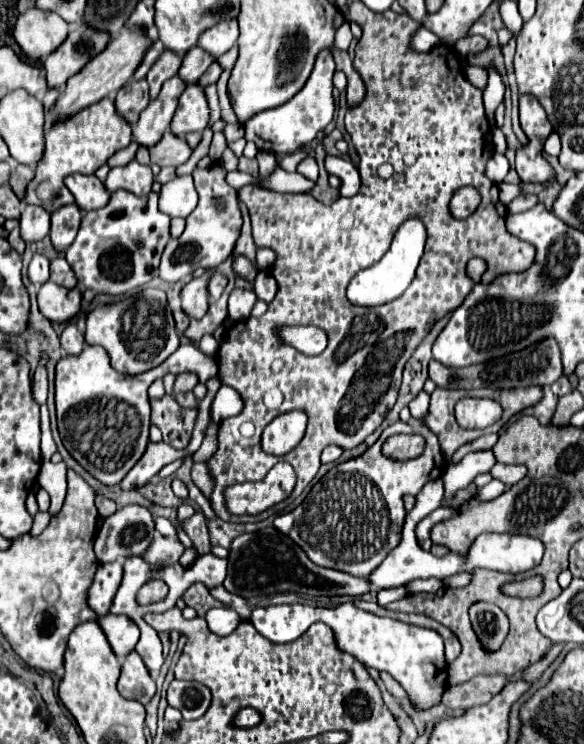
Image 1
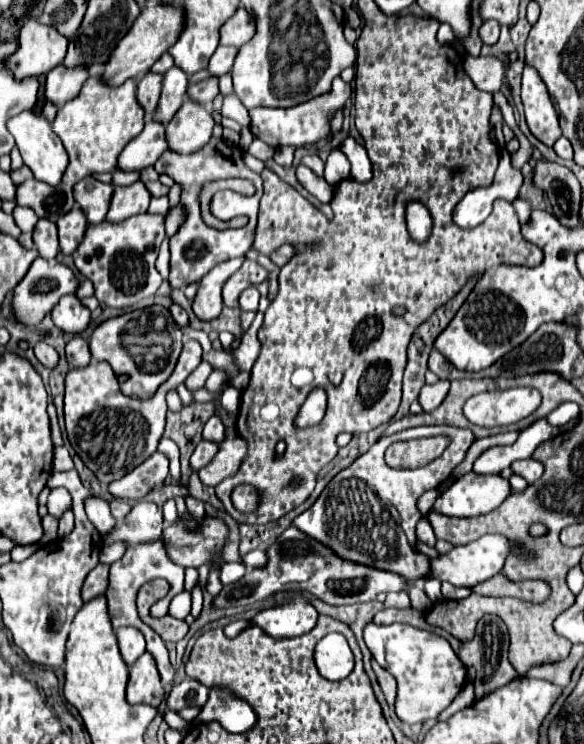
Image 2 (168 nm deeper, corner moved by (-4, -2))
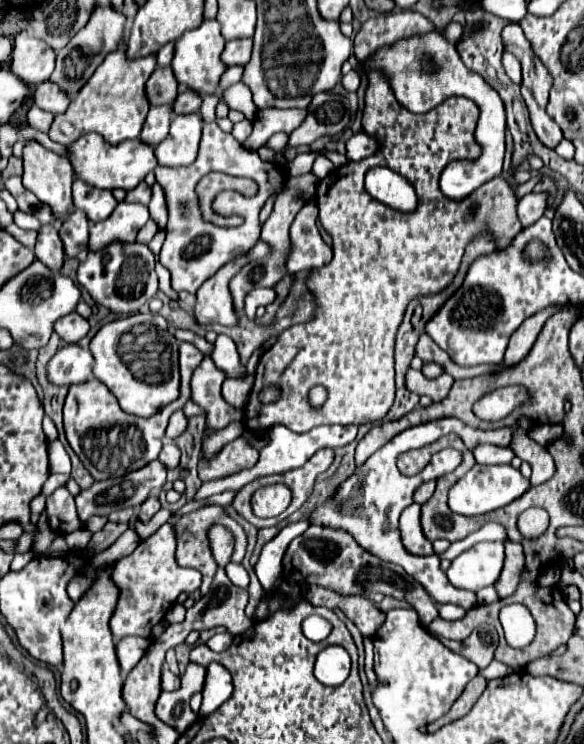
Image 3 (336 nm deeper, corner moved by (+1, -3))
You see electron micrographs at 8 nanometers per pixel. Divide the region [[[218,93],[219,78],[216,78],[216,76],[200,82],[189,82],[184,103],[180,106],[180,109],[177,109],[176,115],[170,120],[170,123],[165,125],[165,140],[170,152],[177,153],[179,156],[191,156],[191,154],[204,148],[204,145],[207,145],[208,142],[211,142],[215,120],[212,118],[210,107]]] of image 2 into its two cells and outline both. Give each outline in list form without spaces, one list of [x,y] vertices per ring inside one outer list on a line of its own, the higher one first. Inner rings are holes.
[[[216,76],[200,82],[189,82],[187,85],[187,97],[196,103],[200,103],[200,105],[205,105],[208,109],[210,109],[212,101],[218,93],[219,78]]]
[[[186,96],[174,118],[165,125],[168,150],[179,156],[191,156],[211,142],[215,125],[211,113],[211,109]]]

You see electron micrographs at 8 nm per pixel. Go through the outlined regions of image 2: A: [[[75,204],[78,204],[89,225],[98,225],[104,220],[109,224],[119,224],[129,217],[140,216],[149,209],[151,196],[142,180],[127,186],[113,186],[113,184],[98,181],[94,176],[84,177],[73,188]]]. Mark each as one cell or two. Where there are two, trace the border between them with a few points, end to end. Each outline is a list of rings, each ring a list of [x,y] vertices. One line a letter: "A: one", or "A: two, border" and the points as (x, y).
A: two, border (114, 186), (110, 203), (105, 219)

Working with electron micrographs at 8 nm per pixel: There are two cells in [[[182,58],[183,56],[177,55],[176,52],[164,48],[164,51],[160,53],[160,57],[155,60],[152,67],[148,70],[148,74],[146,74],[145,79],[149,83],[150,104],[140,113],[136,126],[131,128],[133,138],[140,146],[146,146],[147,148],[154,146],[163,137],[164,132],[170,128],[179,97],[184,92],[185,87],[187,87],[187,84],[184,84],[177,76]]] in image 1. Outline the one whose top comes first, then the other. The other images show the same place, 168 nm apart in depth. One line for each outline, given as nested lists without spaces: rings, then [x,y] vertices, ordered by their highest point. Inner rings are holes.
[[[166,48],[160,53],[160,57],[155,60],[145,77],[149,83],[149,97],[151,100],[158,96],[165,80],[177,76],[182,58],[183,56],[177,55],[174,51],[166,50]]]
[[[178,76],[165,80],[158,96],[150,100],[150,104],[140,113],[136,126],[131,128],[133,138],[140,146],[154,146],[164,132],[169,130],[179,97],[185,87],[187,84]]]

